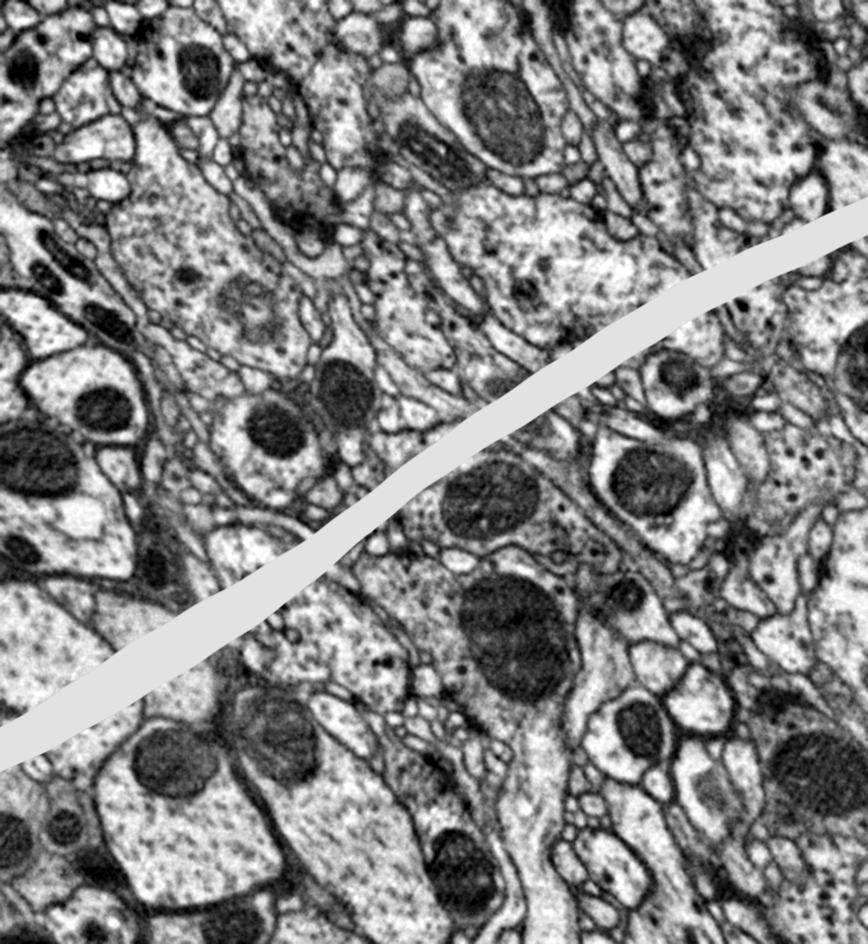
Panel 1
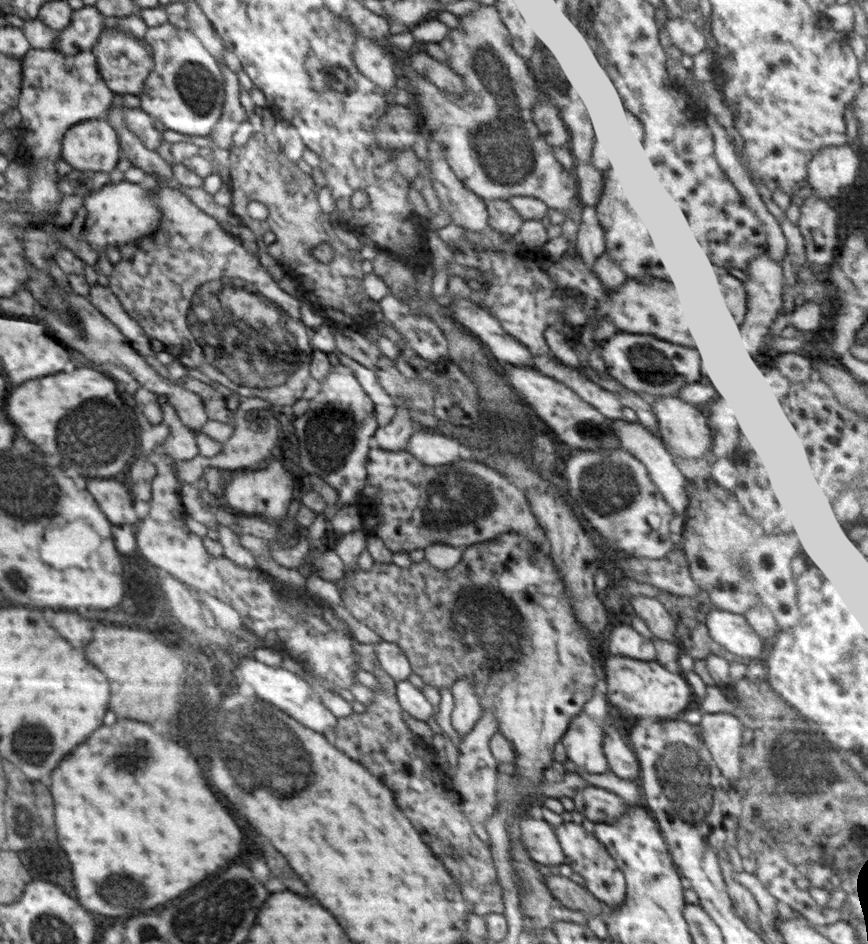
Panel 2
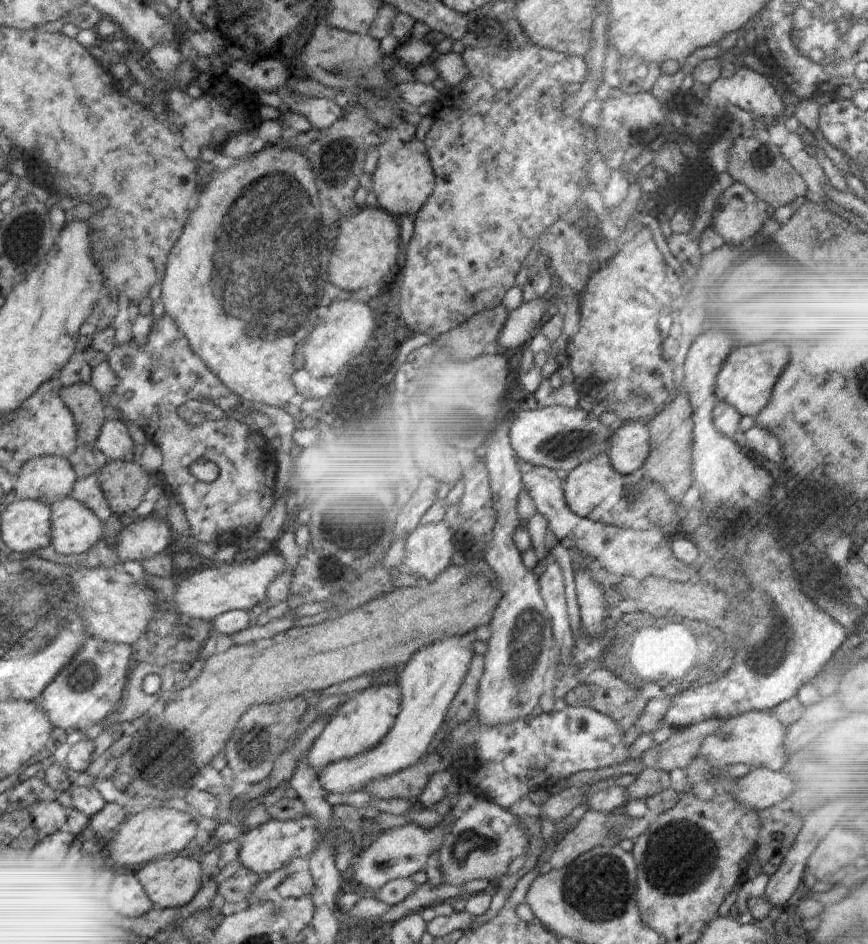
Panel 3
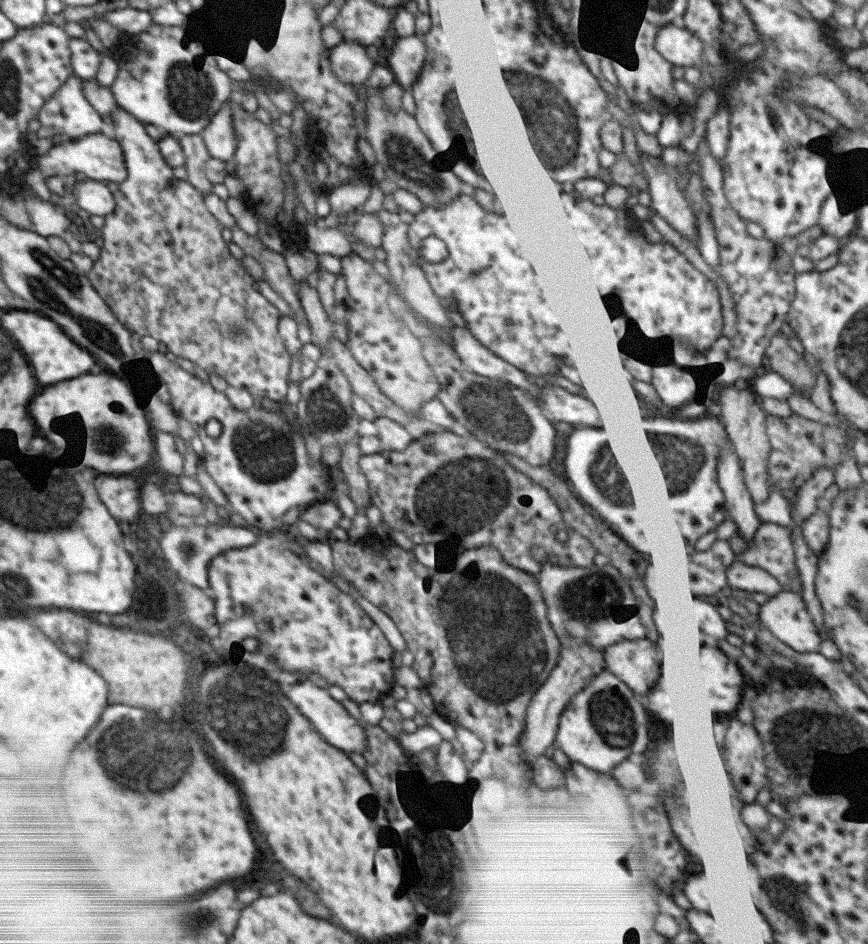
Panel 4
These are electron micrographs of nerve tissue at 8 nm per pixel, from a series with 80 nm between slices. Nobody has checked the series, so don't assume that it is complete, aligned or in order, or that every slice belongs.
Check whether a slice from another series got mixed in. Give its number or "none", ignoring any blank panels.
3

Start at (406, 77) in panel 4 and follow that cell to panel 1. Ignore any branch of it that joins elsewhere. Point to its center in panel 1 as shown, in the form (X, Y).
(418, 34)

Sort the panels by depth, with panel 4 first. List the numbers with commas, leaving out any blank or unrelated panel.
4, 1, 2

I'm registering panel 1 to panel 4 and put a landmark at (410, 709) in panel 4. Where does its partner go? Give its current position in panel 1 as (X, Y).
(435, 717)

